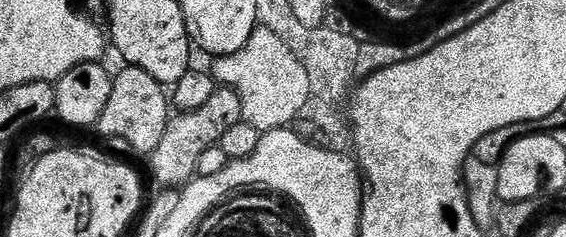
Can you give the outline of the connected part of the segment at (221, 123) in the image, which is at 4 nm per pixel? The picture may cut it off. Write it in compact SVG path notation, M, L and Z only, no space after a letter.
M217 86L212 97L193 111L181 111L173 114L166 125L166 133L162 133L162 141L158 141L158 149L150 156L152 175L164 189L180 189L197 178L198 160L206 149L219 145L224 134L243 120L242 101L238 93L228 87Z

